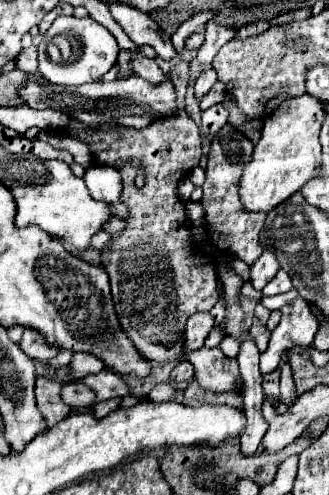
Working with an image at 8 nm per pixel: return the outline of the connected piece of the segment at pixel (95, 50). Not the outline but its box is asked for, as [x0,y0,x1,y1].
[39,16,121,86]

